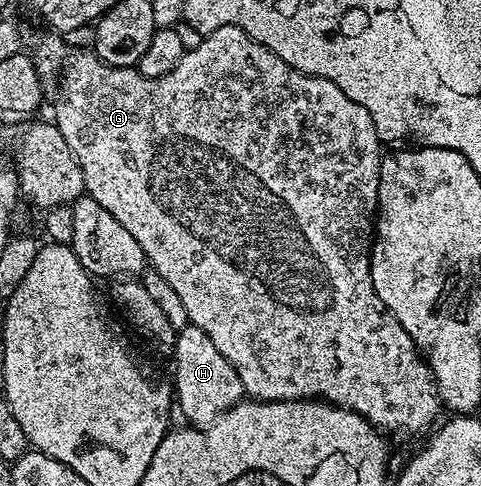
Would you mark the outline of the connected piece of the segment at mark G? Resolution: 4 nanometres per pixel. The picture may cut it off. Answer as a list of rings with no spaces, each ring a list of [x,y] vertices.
[[[221,26],[221,30],[206,33],[201,46],[197,46],[196,49],[191,51],[184,51],[181,62],[177,62],[177,66],[173,70],[169,70],[169,74],[157,78],[149,78],[145,74],[141,74],[138,67],[118,68],[117,66],[109,66],[91,50],[71,52],[70,46],[63,41],[66,39],[62,35],[47,35],[51,36],[40,38],[39,45],[36,46],[35,52],[33,51],[33,59],[36,68],[39,69],[39,75],[44,78],[50,78],[50,76],[57,75],[58,72],[63,72],[59,76],[59,100],[63,104],[56,106],[53,122],[61,130],[61,138],[65,138],[65,142],[69,142],[69,150],[73,150],[73,154],[81,166],[86,195],[92,196],[97,202],[101,202],[101,206],[105,206],[105,210],[109,210],[109,214],[113,214],[113,218],[117,218],[117,222],[121,222],[121,226],[125,226],[125,230],[129,230],[129,234],[133,234],[133,238],[137,238],[146,263],[163,280],[169,282],[173,286],[173,290],[180,295],[181,306],[185,306],[188,321],[197,325],[201,330],[205,330],[205,334],[209,334],[209,338],[213,338],[213,346],[217,346],[217,350],[221,350],[221,354],[225,354],[225,358],[229,358],[231,365],[238,370],[244,393],[255,402],[322,398],[326,403],[351,409],[352,412],[363,416],[370,424],[375,425],[376,428],[387,434],[390,434],[390,432],[419,432],[422,428],[427,427],[430,429],[436,423],[435,415],[441,412],[441,401],[439,391],[435,385],[435,376],[431,373],[431,367],[429,367],[427,361],[417,351],[413,338],[409,338],[409,334],[405,334],[405,326],[401,326],[401,322],[397,322],[395,315],[385,306],[385,302],[381,302],[381,298],[377,298],[377,294],[373,290],[371,245],[373,243],[373,233],[377,228],[379,161],[381,159],[379,147],[381,147],[381,141],[375,129],[373,118],[369,118],[369,110],[365,110],[365,106],[355,104],[345,94],[341,94],[341,90],[337,90],[337,86],[333,86],[333,82],[329,82],[320,76],[310,76],[296,68],[290,68],[285,62],[281,62],[281,58],[277,58],[277,54],[273,54],[273,50],[261,46],[256,40],[249,38],[249,34],[245,34],[245,30],[241,30],[237,26]]]

